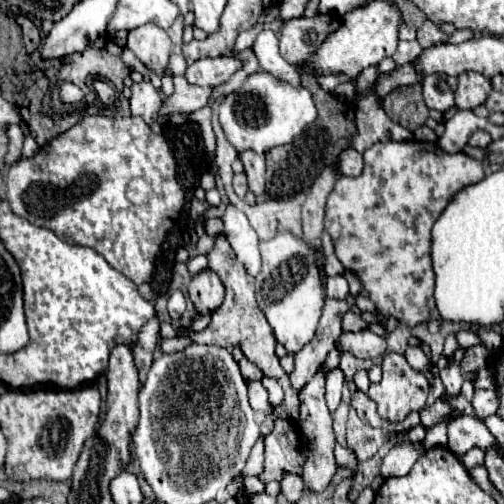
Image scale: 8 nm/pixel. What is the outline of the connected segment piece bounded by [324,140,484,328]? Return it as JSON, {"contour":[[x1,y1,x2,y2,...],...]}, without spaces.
{"contour":[[376,142,364,152,364,170,356,178,342,176,336,180,326,200,324,228,332,236,336,256,342,266,354,272,368,298,376,304,378,312,396,318,400,324,414,328,428,322,430,310,434,308,434,270,430,256,430,230,438,220,438,214,450,202,450,194,484,178,484,164,466,156,464,152,446,154,438,144,432,142]]}

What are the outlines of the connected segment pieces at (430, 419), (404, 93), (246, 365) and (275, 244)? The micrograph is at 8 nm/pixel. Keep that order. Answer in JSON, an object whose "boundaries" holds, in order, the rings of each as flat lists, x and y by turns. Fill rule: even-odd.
{"boundaries":[[[438,398,430,408,426,408,426,410,420,414,420,416,422,416,422,424,424,424,426,428,430,428,432,424,440,422,440,420,442,420,446,414,450,414,450,412,452,412,452,408]],[[410,84,392,90,384,98,382,108,392,122,398,122,412,132,428,118,428,108,422,98,422,84]],[[243,358,239,362,239,368,246,381,261,380,263,377,262,371,247,358]],[[286,232,274,236,272,240,260,242,260,256,262,272,256,276,256,302,272,326,276,342,282,344,290,354,296,354,306,342,310,342,310,338,314,338,320,310,324,306,320,270,304,240]]]}

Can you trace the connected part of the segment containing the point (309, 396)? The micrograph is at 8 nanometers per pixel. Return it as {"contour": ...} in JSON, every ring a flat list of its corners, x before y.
{"contour":[[322,370,316,372,314,380,310,380,302,390,300,390,300,428,304,432,304,436,308,438,308,446,310,446,310,454,304,462,304,472,302,472,302,480,304,480,304,488,308,492,322,492,328,488,334,472,336,472,336,460,334,460,334,432,332,432,332,416,328,412,326,400,324,400,324,384,326,384,326,374]]}

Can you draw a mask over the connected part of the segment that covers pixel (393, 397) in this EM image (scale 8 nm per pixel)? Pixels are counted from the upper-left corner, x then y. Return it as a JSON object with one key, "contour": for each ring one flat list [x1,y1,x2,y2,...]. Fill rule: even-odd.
{"contour":[[386,352,382,360,382,380,378,384,370,382,370,388,368,388,368,398,376,402,378,414,388,422,402,422,410,412,414,410,418,412,420,408,424,408,426,396,428,396,426,376,422,372,410,370,410,364,402,354]]}

